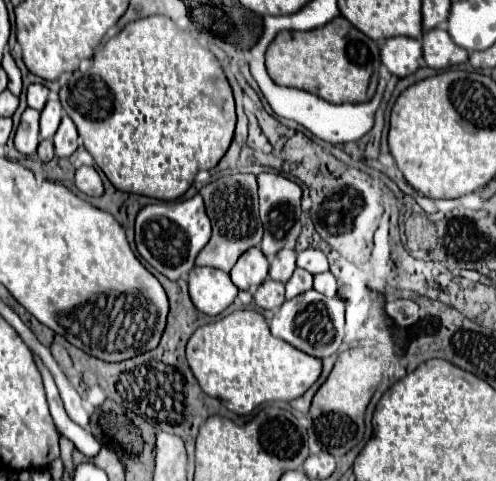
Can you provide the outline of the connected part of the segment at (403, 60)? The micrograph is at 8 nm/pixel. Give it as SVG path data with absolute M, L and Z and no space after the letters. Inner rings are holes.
M394 36L388 38L380 48L380 60L390 70L390 74L404 78L418 68L418 60L422 56L422 44L416 38Z

